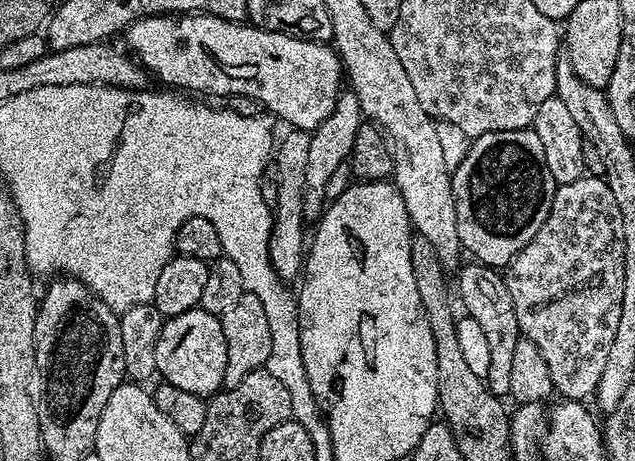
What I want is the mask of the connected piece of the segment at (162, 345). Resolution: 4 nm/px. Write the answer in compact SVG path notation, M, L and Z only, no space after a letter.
M197 306L164 322L157 341L157 372L162 382L177 385L185 393L210 397L223 387L226 364L225 333L220 316Z

